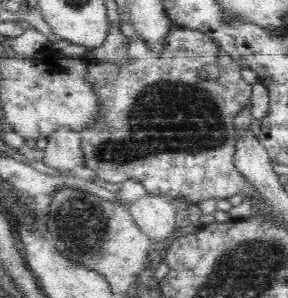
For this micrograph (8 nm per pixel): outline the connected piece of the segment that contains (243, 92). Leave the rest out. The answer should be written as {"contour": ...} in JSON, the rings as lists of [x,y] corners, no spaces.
{"contour":[[[172,24],[165,36],[163,45],[159,51],[153,50],[151,45],[137,35],[128,37],[127,42],[128,62],[126,64],[113,64],[113,62],[95,62],[87,67],[86,81],[93,85],[94,90],[99,98],[99,113],[97,113],[97,121],[89,127],[83,129],[79,134],[81,136],[81,149],[83,150],[83,163],[89,169],[95,171],[97,179],[103,184],[110,187],[117,187],[127,179],[136,179],[140,181],[147,194],[167,195],[173,201],[180,200],[185,204],[197,204],[209,198],[225,199],[230,198],[236,193],[245,193],[245,195],[253,195],[257,193],[253,189],[253,184],[249,185],[247,180],[239,171],[236,170],[234,164],[235,152],[237,151],[237,135],[233,128],[233,121],[244,105],[248,105],[251,101],[252,86],[246,83],[241,76],[241,65],[239,65],[221,46],[212,40],[208,35],[192,29],[182,28]]]}

